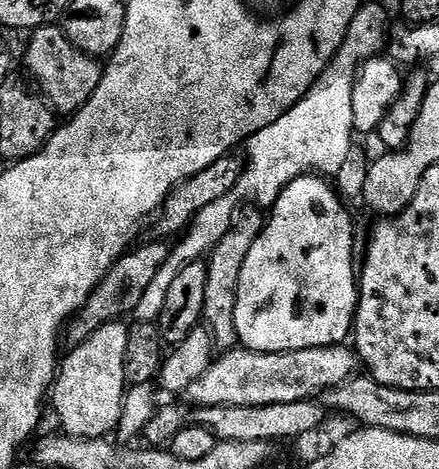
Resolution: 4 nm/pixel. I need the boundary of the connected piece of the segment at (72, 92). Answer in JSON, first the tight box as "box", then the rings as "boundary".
{"box":[25,24,103,114],"boundary":[[[57,24],[34,28],[28,33],[27,39],[29,39],[29,49],[25,52],[25,64],[29,67],[30,74],[37,79],[36,87],[40,95],[58,113],[72,114],[79,111],[91,98],[91,94],[99,90],[103,71],[102,61],[76,48],[67,38],[64,27]]]}

